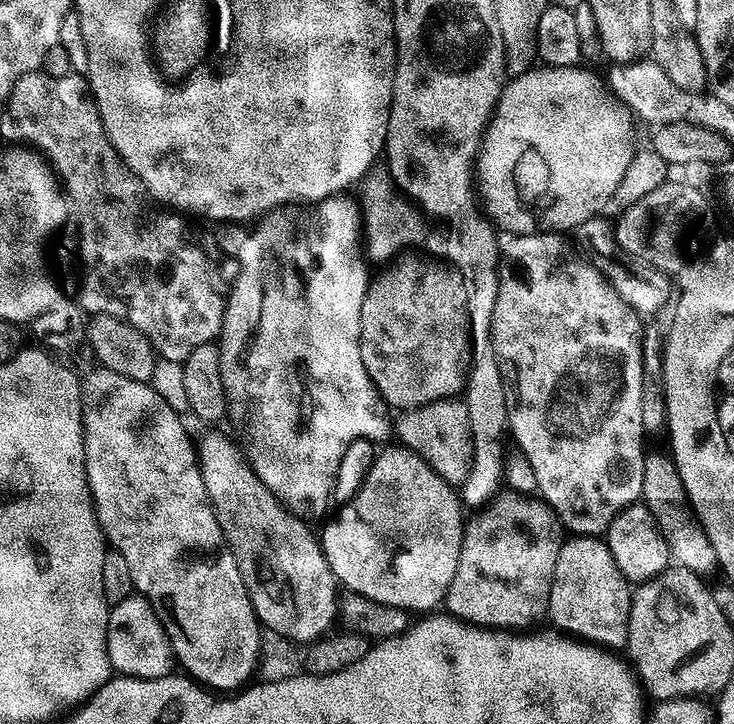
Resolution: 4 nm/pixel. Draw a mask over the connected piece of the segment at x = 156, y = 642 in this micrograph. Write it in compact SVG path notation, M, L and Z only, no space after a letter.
M133 594L111 605L106 630L106 650L113 673L134 678L162 678L174 668L170 638L145 596Z

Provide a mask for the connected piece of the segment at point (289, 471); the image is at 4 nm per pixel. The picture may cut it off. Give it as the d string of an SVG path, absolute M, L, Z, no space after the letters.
M348 194L329 195L324 199L315 201L314 207L316 209L312 212L312 217L309 218L308 224L296 225L296 216L287 207L279 206L272 208L271 211L265 212L263 216L255 221L254 227L256 229L249 231L244 237L242 246L240 247L240 255L238 263L240 263L240 273L236 276L236 281L232 284L232 289L227 289L226 303L224 306L224 315L220 322L220 330L218 333L218 349L220 351L220 378L224 388L224 403L226 405L226 420L227 423L232 423L232 428L236 431L235 439L242 445L242 455L248 461L248 465L252 467L252 473L272 491L273 495L280 500L281 504L292 512L293 515L301 518L309 518L308 516L320 516L328 508L328 491L336 484L336 475L340 472L340 463L344 460L344 455L348 452L348 447L351 446L355 440L384 440L387 436L391 437L394 432L394 420L390 415L390 409L385 404L384 399L381 398L379 390L374 386L374 382L370 378L370 374L366 374L366 366L362 362L362 350L360 349L360 323L362 322L362 302L366 298L366 290L368 289L368 282L370 279L370 271L364 265L366 263L365 257L362 255L362 213L359 203L355 199L352 200Z

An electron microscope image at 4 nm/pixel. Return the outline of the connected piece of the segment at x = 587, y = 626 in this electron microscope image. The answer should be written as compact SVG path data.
M573 535L568 539L561 543L552 575L547 614L547 619L552 620L551 627L610 650L623 649L628 643L633 585L618 570L614 554L610 554L600 536Z

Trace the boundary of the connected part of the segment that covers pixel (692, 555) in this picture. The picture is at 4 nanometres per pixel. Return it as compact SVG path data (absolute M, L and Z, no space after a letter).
M645 455L640 495L650 514L654 514L654 522L658 522L658 530L666 542L669 557L679 567L690 570L695 576L708 578L712 571L715 573L718 565L714 546L710 546L710 538L700 525L692 503L688 500L686 486L682 486L682 478L678 474L676 463L672 461L671 455Z

